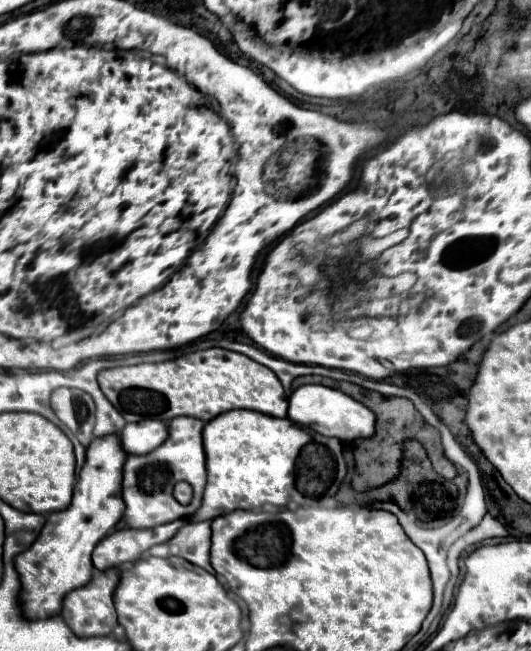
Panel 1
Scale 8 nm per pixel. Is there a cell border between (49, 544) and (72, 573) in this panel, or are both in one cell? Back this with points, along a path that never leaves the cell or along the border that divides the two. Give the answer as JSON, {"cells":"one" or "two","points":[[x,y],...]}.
{"cells":"one","points":[[61,548]]}

